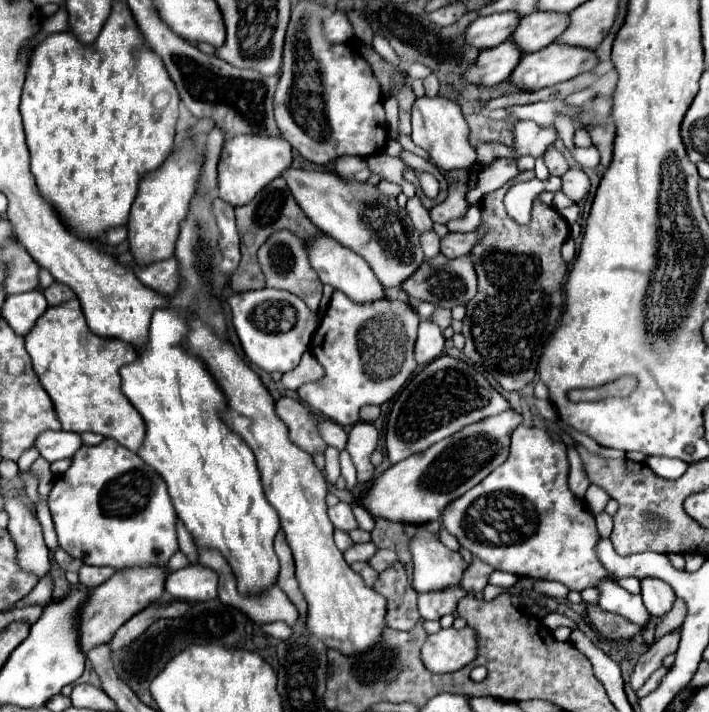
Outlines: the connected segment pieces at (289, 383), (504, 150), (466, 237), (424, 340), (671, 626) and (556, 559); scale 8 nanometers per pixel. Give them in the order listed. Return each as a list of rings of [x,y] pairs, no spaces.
[[[306,352],[302,356],[298,368],[294,368],[282,376],[282,384],[286,384],[286,388],[296,388],[296,384],[314,382],[318,378],[322,378],[322,366],[312,358],[310,352]]]
[[[484,142],[484,144],[476,146],[476,154],[478,154],[480,164],[492,164],[498,158],[510,156],[510,148],[506,144],[498,144],[498,142]]]
[[[486,228],[468,232],[468,234],[448,234],[442,242],[440,242],[440,252],[448,258],[458,258],[458,256],[466,256],[470,254],[470,248],[474,248],[474,244],[478,240],[482,240],[482,236],[486,234]]]
[[[422,320],[418,326],[418,338],[414,346],[414,356],[420,366],[430,364],[444,352],[442,330],[432,320]]]
[[[676,600],[674,606],[672,606],[672,610],[656,626],[656,638],[660,638],[666,632],[672,632],[672,630],[680,628],[682,622],[684,622],[684,618],[686,618],[686,604],[682,600]]]
[[[518,426],[510,438],[510,454],[504,464],[490,472],[480,484],[470,488],[464,496],[456,498],[446,506],[440,516],[446,530],[458,538],[458,542],[468,548],[480,560],[486,560],[502,572],[516,576],[530,576],[542,580],[556,580],[568,586],[568,590],[584,590],[596,586],[598,580],[608,578],[606,570],[600,566],[594,546],[598,542],[596,522],[586,514],[582,502],[574,498],[568,488],[568,458],[566,444],[554,442],[540,428]]]

